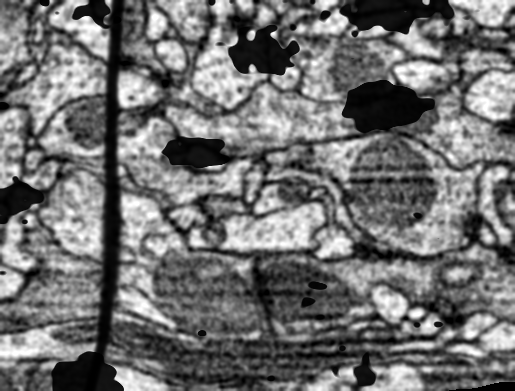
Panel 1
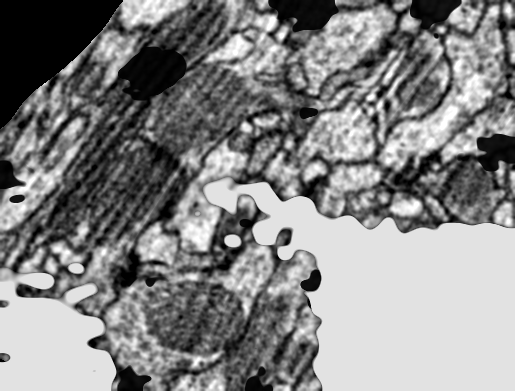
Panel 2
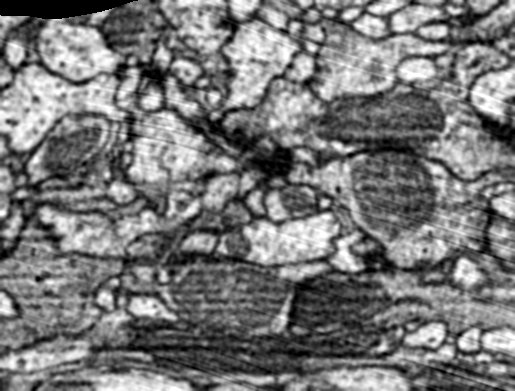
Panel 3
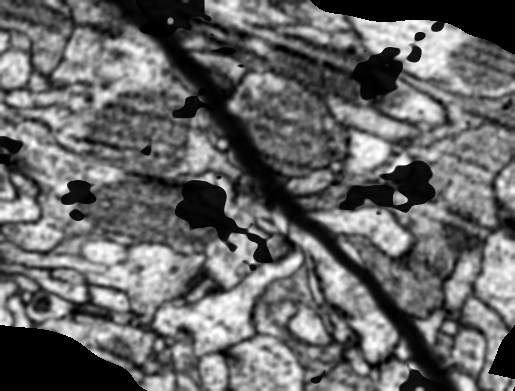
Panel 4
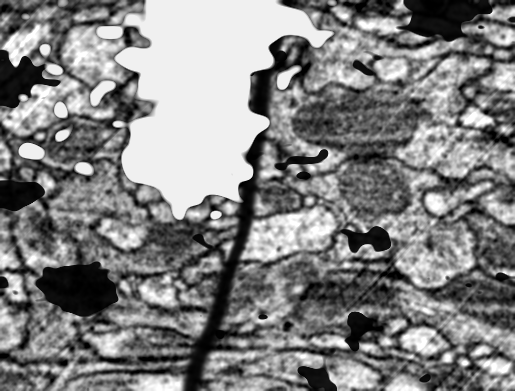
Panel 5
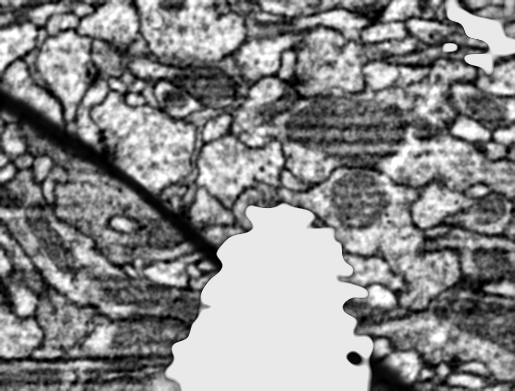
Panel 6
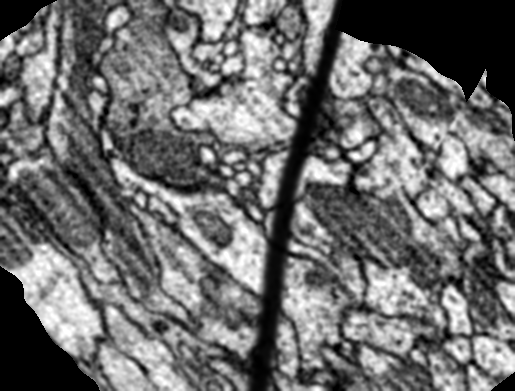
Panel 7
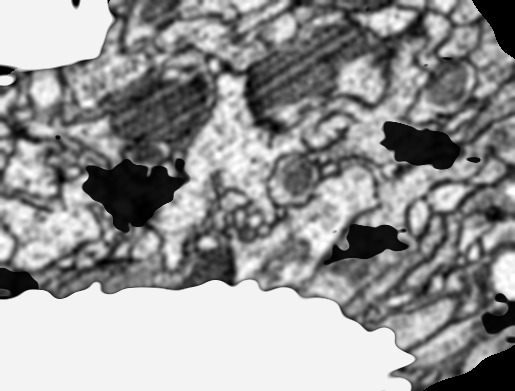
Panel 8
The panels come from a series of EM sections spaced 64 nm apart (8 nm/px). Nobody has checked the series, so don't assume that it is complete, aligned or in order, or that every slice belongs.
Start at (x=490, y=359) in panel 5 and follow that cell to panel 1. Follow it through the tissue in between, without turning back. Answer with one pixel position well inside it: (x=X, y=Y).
(x=507, y=336)

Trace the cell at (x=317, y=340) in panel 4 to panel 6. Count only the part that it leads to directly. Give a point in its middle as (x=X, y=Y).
(x=176, y=103)

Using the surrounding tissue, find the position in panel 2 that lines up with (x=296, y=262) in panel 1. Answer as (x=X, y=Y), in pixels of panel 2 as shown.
(x=166, y=200)

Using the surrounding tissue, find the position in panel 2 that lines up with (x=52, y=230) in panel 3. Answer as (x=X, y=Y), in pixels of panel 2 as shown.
(x=359, y=22)

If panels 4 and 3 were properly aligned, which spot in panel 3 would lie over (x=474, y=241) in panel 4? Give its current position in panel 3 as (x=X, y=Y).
(x=10, y=264)

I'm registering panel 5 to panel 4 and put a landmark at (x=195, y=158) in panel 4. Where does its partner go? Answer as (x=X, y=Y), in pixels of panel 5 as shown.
(x=329, y=181)

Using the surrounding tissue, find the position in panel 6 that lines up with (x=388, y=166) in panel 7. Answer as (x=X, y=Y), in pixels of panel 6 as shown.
(x=313, y=57)

